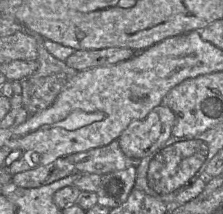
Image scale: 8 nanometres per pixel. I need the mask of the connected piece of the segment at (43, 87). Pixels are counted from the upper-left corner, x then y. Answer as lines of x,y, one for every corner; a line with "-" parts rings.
31,34
37,41
38,68
34,73
20,80
22,106
30,116
51,106
77,73
64,61
58,60
46,50
44,38
41,35

